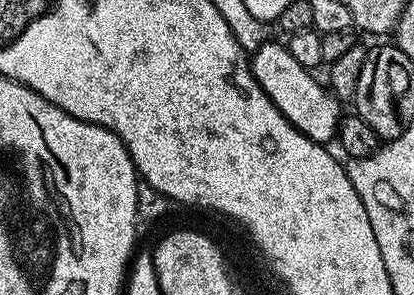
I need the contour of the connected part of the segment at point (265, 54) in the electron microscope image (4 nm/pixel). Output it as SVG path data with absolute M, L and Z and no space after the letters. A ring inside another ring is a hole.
M266 40L258 50L252 51L251 65L259 88L267 92L275 108L279 108L279 112L283 112L289 123L303 132L303 136L322 144L329 144L329 141L332 143L336 139L337 128L343 117L342 103L333 95L332 90L322 83L321 87L313 79L314 75L301 67L299 60L291 56L288 45L281 43L280 46L273 40Z

